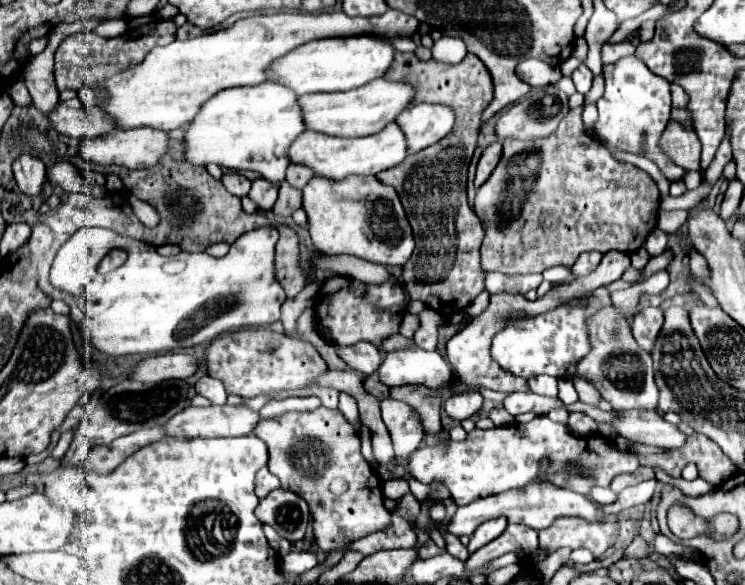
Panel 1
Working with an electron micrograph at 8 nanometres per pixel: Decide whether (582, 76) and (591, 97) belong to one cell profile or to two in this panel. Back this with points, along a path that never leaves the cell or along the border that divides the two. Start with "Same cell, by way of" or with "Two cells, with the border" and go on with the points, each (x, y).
Two cells, with the border (584, 95), (586, 95), (590, 91), (593, 82), (593, 77)

